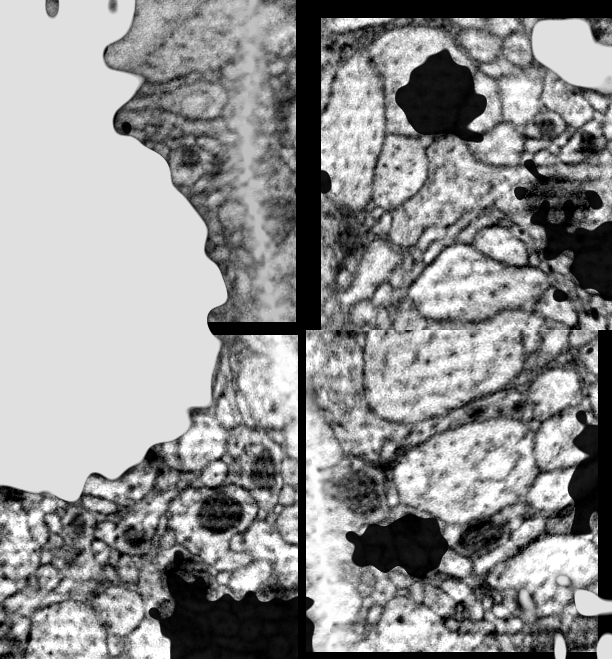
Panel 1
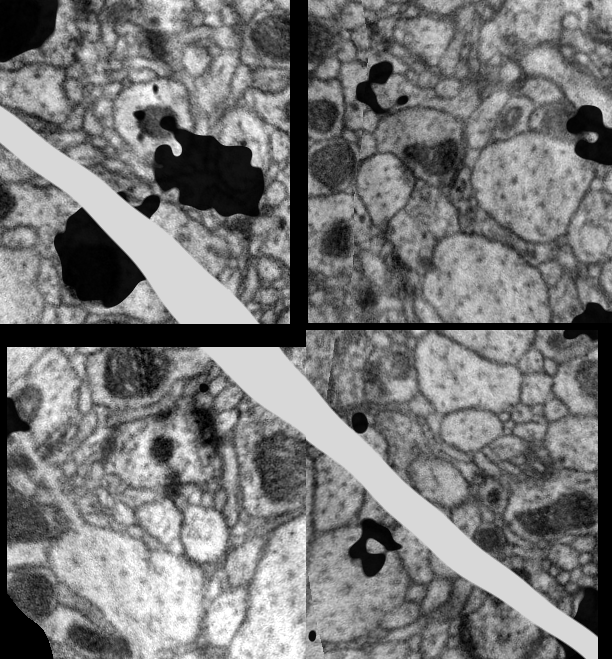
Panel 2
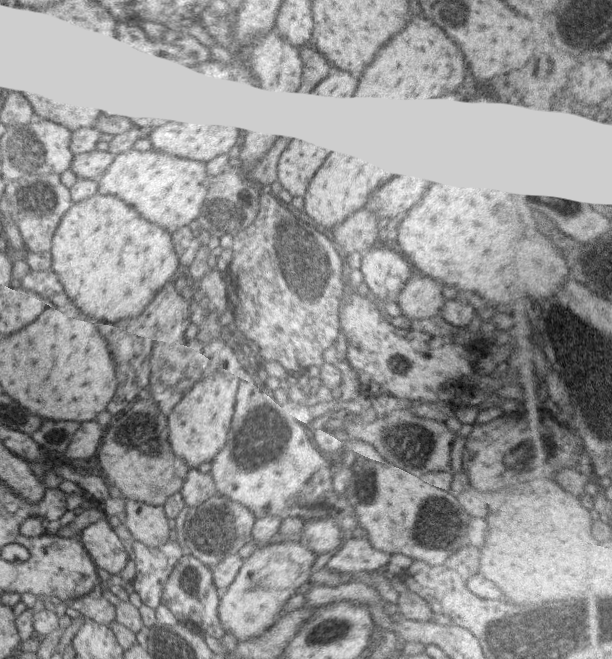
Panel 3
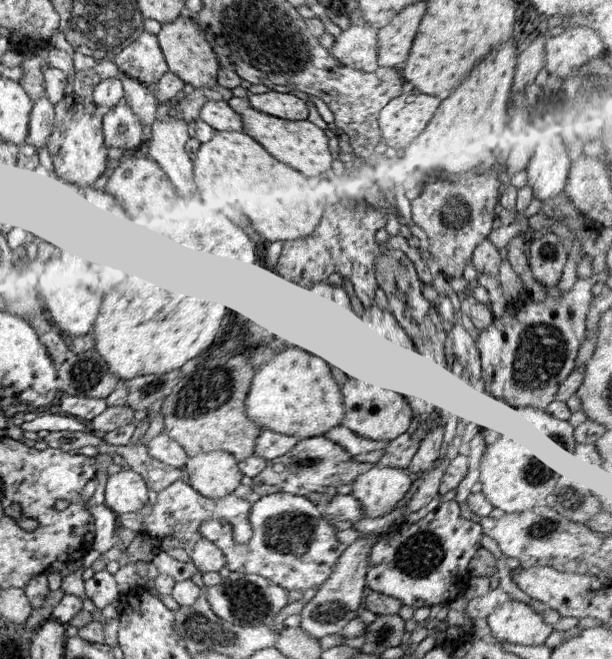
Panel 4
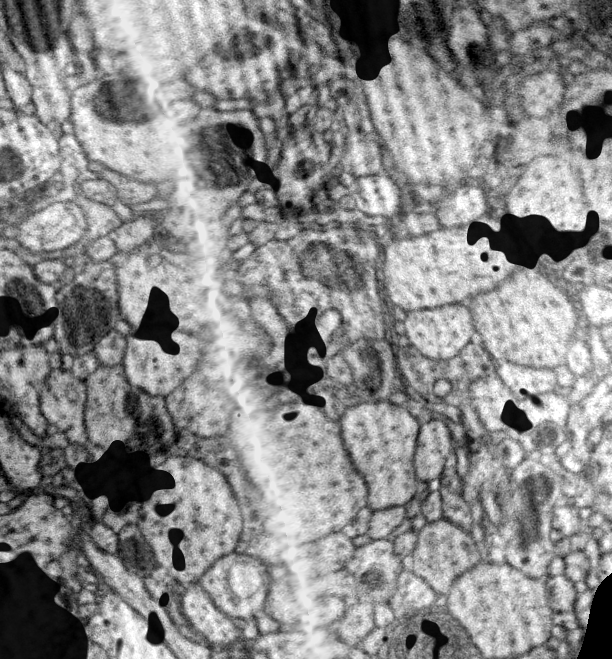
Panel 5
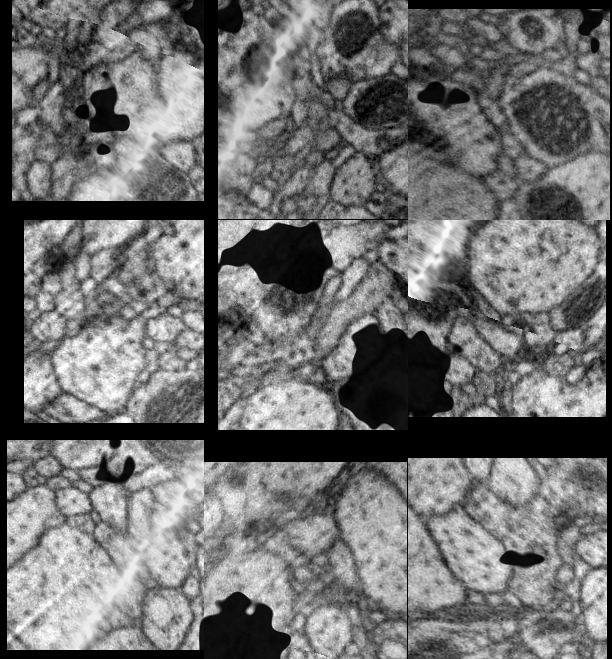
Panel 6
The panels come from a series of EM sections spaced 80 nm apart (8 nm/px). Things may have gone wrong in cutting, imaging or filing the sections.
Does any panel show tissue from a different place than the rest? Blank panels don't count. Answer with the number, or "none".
none

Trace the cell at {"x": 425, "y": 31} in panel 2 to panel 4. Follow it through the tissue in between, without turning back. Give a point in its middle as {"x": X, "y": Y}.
{"x": 126, "y": 492}

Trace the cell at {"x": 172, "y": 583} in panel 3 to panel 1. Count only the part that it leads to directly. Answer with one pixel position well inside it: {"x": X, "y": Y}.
{"x": 204, "y": 519}

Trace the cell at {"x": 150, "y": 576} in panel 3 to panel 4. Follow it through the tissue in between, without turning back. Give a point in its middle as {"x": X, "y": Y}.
{"x": 173, "y": 523}

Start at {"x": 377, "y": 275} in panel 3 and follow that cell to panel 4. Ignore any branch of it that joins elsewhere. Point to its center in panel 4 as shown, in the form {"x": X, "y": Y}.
{"x": 549, "y": 169}

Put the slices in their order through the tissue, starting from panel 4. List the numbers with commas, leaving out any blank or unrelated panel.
4, 1, 6, 5, 2, 3

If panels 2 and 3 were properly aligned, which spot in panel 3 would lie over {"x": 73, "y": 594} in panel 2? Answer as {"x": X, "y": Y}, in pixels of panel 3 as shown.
{"x": 562, "y": 246}

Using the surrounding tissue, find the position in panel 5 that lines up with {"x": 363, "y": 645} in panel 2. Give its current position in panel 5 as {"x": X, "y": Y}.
{"x": 591, "y": 329}

